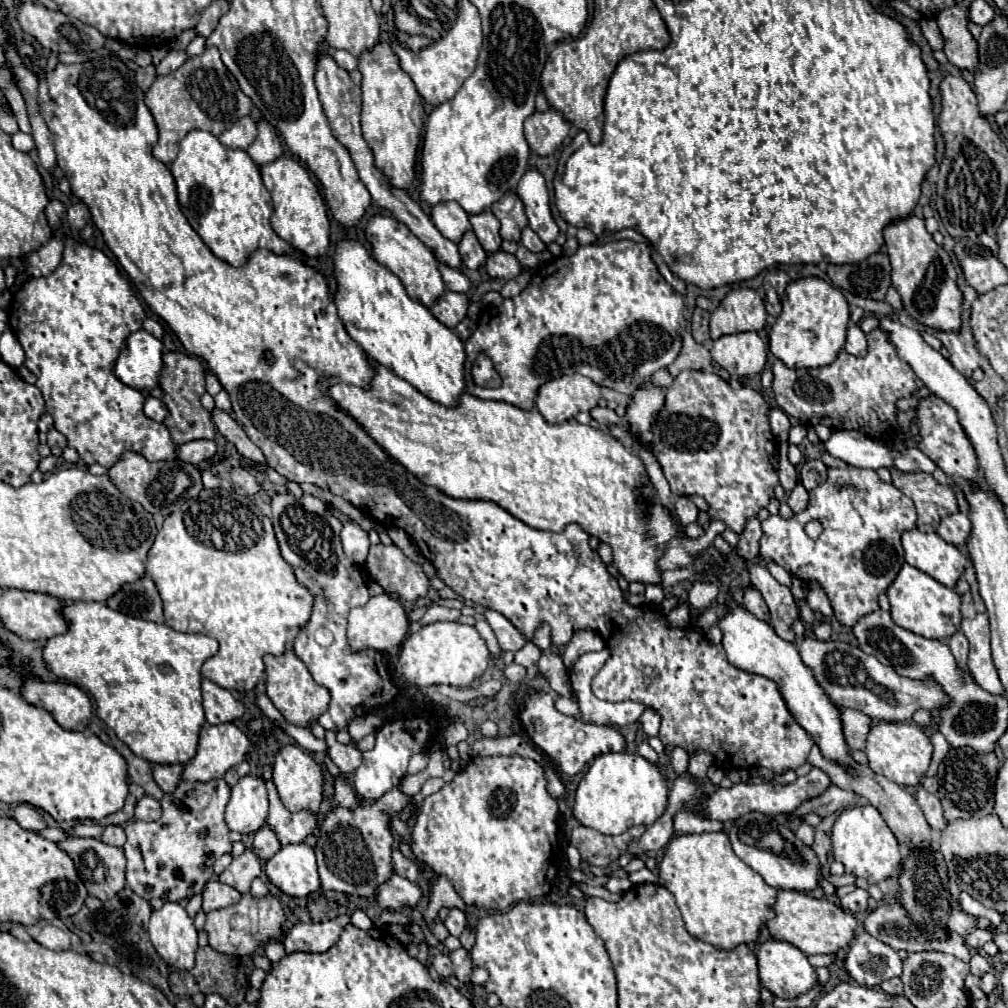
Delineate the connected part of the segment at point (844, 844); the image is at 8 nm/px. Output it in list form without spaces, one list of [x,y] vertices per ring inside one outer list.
[[[856,806],[844,810],[832,828],[832,850],[834,860],[842,862],[846,868],[846,874],[866,878],[868,884],[878,884],[894,874],[900,864],[900,846],[892,834],[892,830],[886,826],[884,818],[874,806]]]

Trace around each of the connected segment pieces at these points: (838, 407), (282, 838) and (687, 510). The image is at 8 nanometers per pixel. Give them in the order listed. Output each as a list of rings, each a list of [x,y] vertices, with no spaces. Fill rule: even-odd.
[[[872,330],[868,334],[868,354],[862,356],[862,358],[856,358],[856,356],[850,356],[848,352],[840,352],[836,362],[832,362],[830,366],[824,366],[824,368],[808,368],[808,370],[792,370],[792,368],[786,368],[780,360],[774,362],[772,366],[772,372],[774,372],[774,380],[772,380],[772,392],[774,392],[774,400],[776,404],[792,418],[800,420],[802,424],[826,424],[830,428],[836,428],[836,420],[842,424],[842,426],[860,426],[858,430],[862,434],[868,434],[872,440],[888,446],[890,450],[896,450],[896,452],[902,452],[906,450],[906,446],[896,440],[896,438],[886,438],[886,434],[904,434],[906,438],[910,438],[910,434],[906,434],[900,424],[898,424],[898,408],[896,408],[896,402],[900,398],[910,398],[914,392],[918,392],[922,388],[922,382],[920,378],[916,378],[916,374],[912,372],[912,368],[906,364],[906,362],[900,362],[898,356],[896,356],[896,350],[894,346],[884,338],[884,332],[882,330]]]
[[[266,780],[268,798],[270,798],[270,814],[266,818],[266,826],[276,834],[282,846],[286,844],[300,844],[312,830],[316,828],[318,816],[308,812],[290,812],[280,802],[276,786],[272,780]]]
[[[682,496],[682,498],[676,498],[674,502],[676,502],[676,504],[674,504],[676,516],[678,516],[678,520],[680,520],[684,526],[688,526],[690,522],[694,522],[694,520],[698,518],[698,508],[696,508],[696,504],[694,504],[690,498]]]

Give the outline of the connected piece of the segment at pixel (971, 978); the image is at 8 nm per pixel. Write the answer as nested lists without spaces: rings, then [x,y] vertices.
[[[971,973],[965,979],[965,988],[972,1000],[985,997],[985,993],[980,989],[980,978]]]

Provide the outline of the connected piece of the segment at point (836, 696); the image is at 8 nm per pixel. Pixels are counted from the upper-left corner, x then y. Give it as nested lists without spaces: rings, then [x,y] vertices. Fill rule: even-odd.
[[[806,638],[798,646],[798,650],[804,664],[812,668],[816,680],[836,706],[864,712],[874,722],[908,722],[916,710],[936,710],[936,706],[944,702],[944,694],[940,694],[936,686],[924,686],[924,682],[912,682],[910,678],[898,676],[890,666],[880,664],[874,656],[862,652],[858,646],[832,640],[818,642],[816,638]]]

